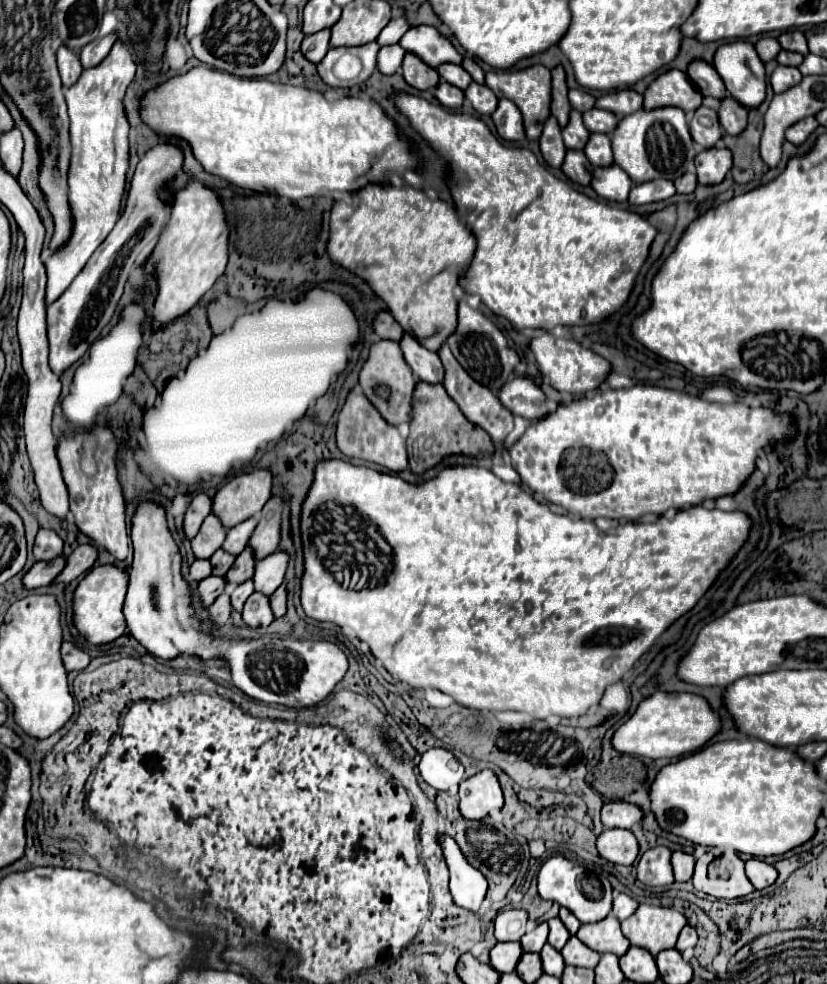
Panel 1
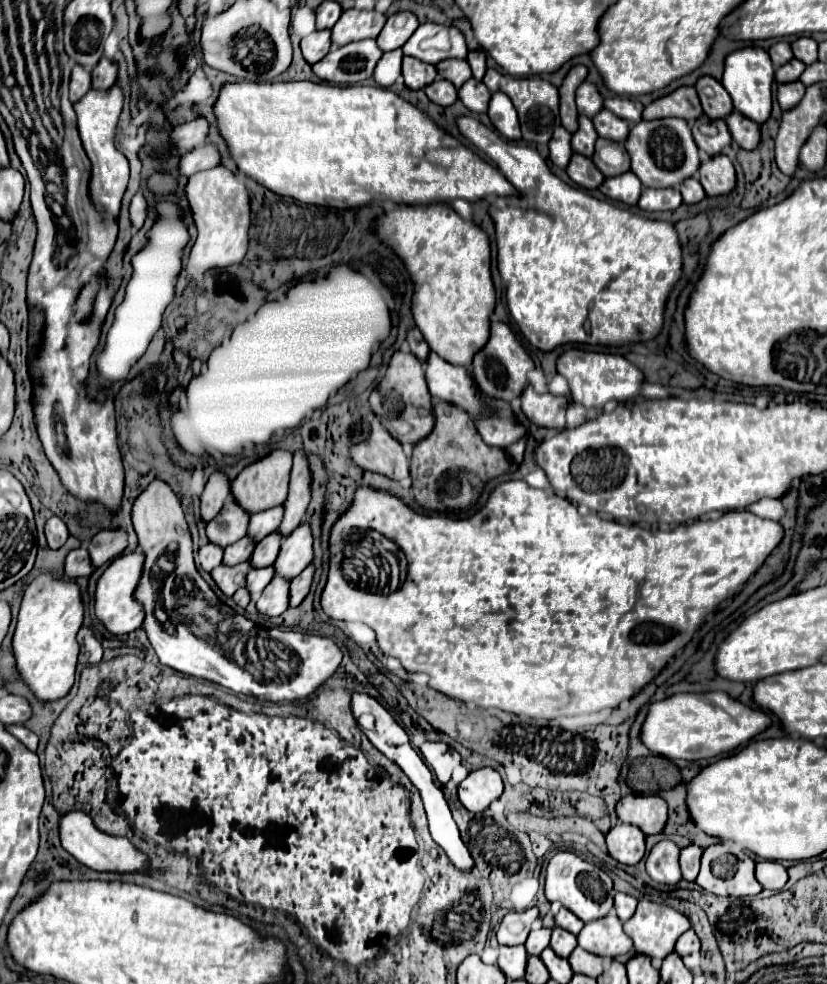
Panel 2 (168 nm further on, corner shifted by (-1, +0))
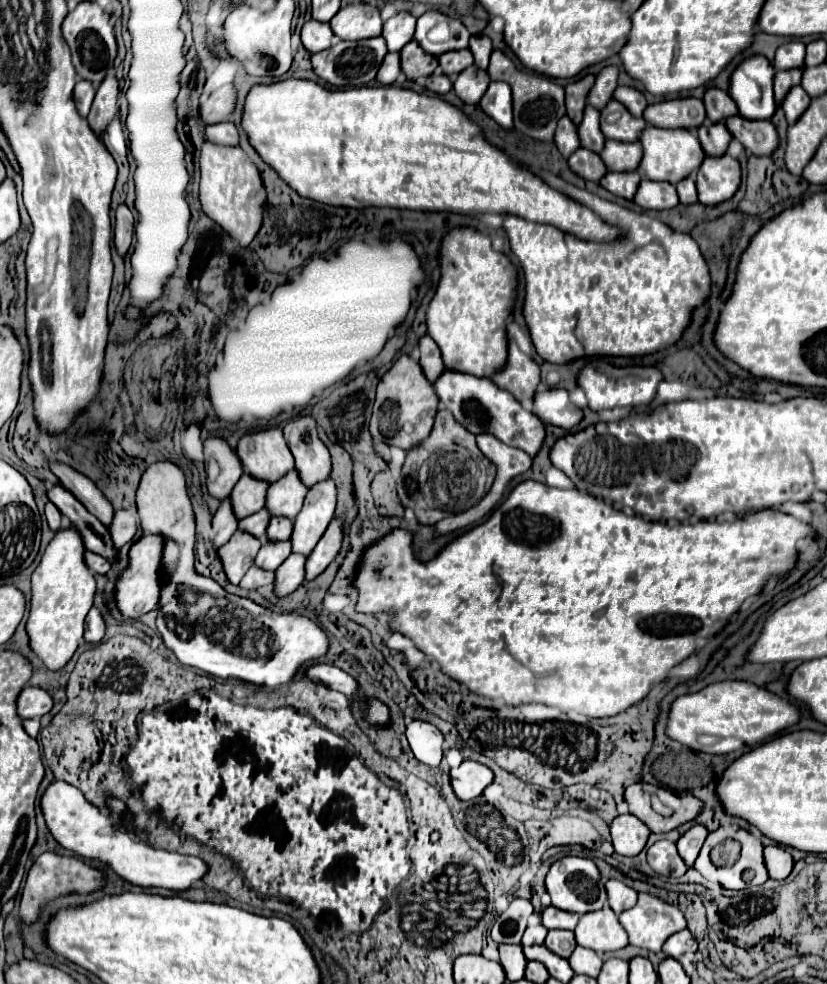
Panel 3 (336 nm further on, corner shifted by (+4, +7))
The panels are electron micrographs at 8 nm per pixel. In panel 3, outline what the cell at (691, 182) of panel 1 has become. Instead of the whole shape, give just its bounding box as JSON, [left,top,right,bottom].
[676,178,698,204]

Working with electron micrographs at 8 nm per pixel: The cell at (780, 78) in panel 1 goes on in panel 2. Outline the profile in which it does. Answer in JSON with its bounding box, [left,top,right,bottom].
[777,81,805,111]

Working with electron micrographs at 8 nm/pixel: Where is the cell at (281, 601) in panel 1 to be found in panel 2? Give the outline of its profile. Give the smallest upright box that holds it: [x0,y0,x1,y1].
[289,565,315,607]

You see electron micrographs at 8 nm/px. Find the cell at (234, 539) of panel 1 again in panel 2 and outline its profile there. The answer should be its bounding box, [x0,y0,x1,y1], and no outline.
[247,505,283,541]

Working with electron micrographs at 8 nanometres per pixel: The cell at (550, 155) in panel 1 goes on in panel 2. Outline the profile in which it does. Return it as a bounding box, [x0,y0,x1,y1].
[549,127,573,167]

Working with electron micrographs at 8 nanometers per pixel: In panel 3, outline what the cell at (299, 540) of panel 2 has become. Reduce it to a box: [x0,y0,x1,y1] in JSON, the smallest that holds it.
[292,480,336,556]

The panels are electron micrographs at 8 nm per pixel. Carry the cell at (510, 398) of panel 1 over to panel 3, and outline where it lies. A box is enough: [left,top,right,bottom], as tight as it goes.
[532,388,582,428]

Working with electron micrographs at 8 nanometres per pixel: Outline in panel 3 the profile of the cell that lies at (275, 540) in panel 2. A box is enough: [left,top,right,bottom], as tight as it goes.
[266,518,292,542]

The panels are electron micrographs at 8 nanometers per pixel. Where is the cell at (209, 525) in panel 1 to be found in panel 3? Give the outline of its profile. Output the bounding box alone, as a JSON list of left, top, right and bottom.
[228,474,266,518]

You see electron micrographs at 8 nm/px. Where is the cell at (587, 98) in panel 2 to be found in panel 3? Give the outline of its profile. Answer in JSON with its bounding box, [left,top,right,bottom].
[588,66,618,110]

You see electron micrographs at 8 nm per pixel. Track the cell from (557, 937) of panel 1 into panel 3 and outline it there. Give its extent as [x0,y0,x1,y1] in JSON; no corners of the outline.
[544,930,576,958]

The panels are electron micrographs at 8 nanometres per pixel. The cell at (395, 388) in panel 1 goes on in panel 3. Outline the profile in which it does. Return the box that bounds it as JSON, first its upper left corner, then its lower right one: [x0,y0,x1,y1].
[370,354,438,450]

